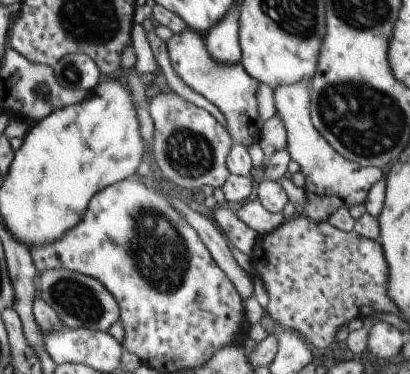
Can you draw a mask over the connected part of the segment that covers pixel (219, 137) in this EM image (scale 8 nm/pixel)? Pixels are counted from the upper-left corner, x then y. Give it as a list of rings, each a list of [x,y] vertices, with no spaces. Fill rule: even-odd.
[[[158,93],[148,100],[148,114],[154,125],[154,160],[161,177],[183,189],[192,191],[202,186],[220,187],[228,178],[225,159],[232,141],[224,126],[220,125],[206,110],[195,107],[174,94]]]

